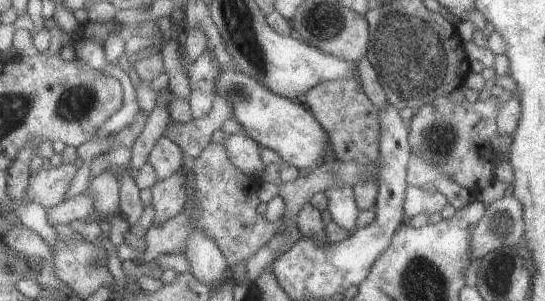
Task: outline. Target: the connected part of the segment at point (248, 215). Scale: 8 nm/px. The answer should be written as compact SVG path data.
M223 139L213 140L201 155L194 159L193 167L194 210L184 208L181 213L161 225L151 225L145 235L147 251L135 261L145 264L164 253L182 256L190 235L196 229L202 228L208 238L217 242L229 260L231 268L237 264L246 264L283 229L284 217L276 222L270 222L264 214L259 214L257 190L262 184L258 176L245 173L231 161Z

